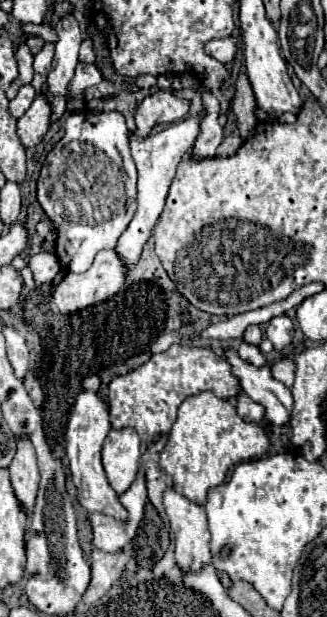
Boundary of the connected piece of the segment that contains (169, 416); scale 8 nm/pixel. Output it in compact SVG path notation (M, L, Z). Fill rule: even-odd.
M173 344L161 354L153 354L143 366L131 370L125 376L117 376L109 384L109 412L113 428L135 428L141 444L147 446L159 436L169 434L179 404L193 394L211 390L219 398L235 398L241 390L239 380L231 374L231 366L225 358L219 358L211 348L179 346Z

